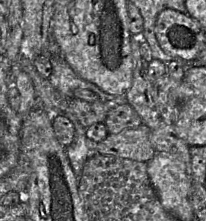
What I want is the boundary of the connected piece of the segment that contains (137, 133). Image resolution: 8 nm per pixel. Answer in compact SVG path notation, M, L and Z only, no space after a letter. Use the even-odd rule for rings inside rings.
M143 124L118 134L107 134L99 143L91 144L96 154L111 155L147 163L156 154L149 140L150 130Z

